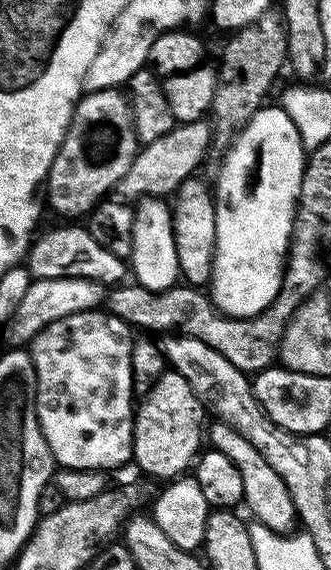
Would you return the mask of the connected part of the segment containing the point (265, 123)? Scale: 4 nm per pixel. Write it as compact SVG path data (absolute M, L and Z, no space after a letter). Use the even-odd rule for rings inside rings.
M262 106L251 117L241 134L233 140L233 146L224 152L221 172L215 183L217 205L217 248L213 258L211 298L213 306L232 319L250 319L266 311L281 289L281 272L289 249L289 234L293 232L294 207L301 197L301 178L305 172L307 151L301 146L300 133L291 117L280 106ZM269 195L281 202L281 207L269 207Z

